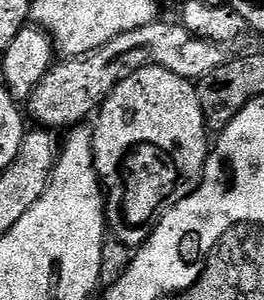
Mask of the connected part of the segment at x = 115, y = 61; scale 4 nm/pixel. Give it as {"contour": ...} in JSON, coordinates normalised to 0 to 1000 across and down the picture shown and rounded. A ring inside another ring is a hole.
{"contour":[[[591,73],[534,87],[500,107],[428,127],[398,153],[318,187],[239,193],[197,210],[189,233],[140,273],[125,313],[95,337],[95,373],[152,427],[182,433],[265,430],[318,410],[326,387],[356,390],[413,313],[458,270],[549,220],[610,220],[655,233],[686,260],[750,273],[777,247],[807,247],[822,220],[856,213],[864,163],[803,133],[765,133],[697,93],[689,77],[614,80]]]}

